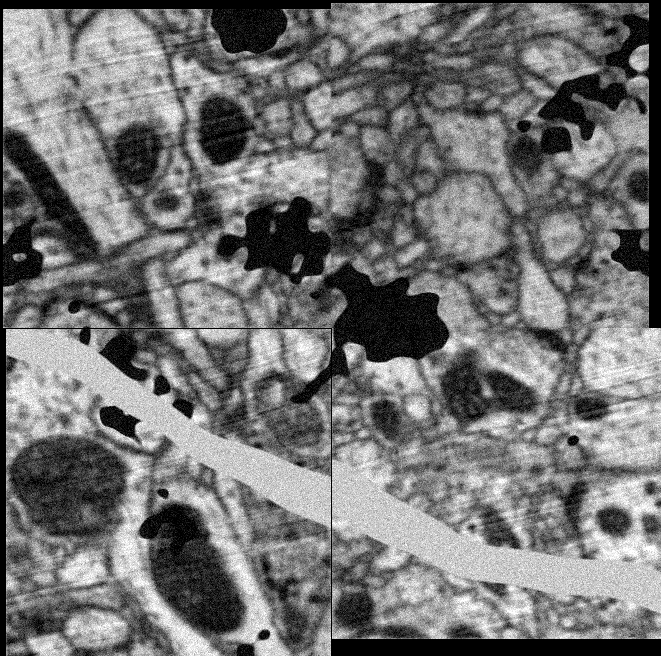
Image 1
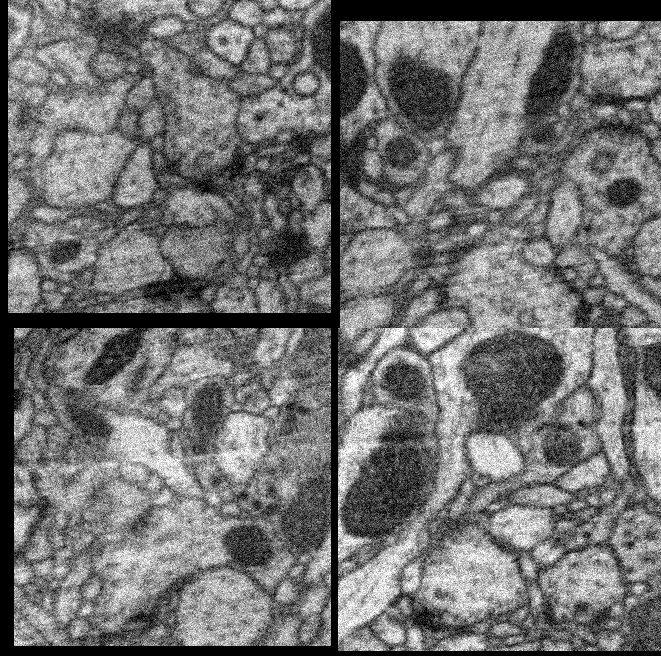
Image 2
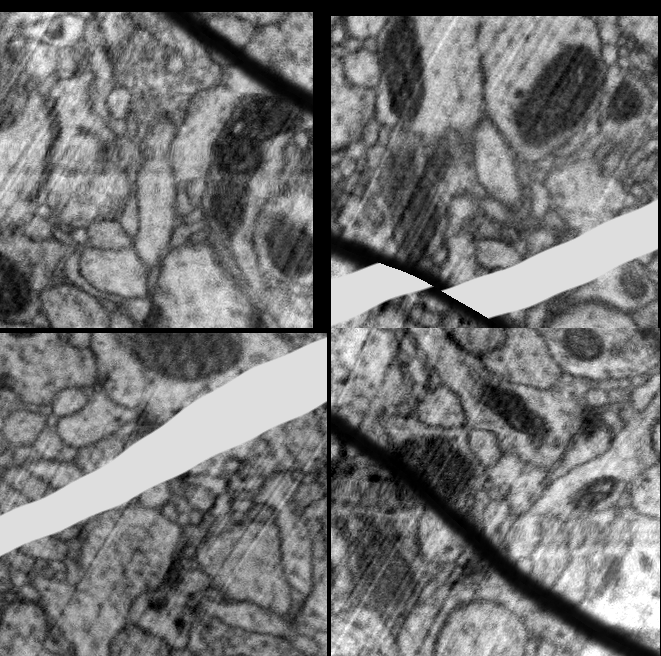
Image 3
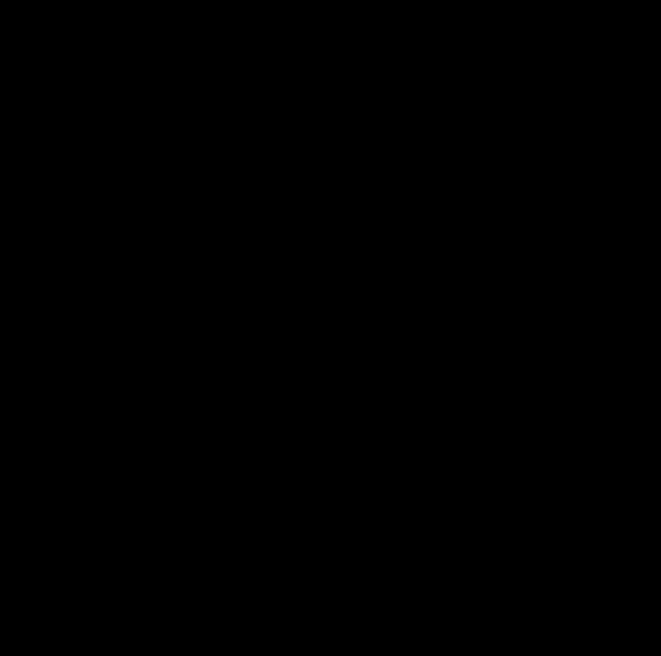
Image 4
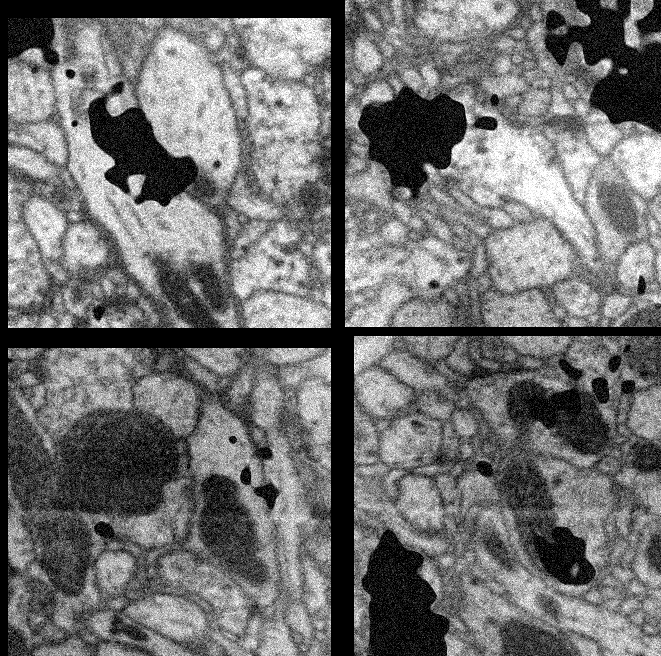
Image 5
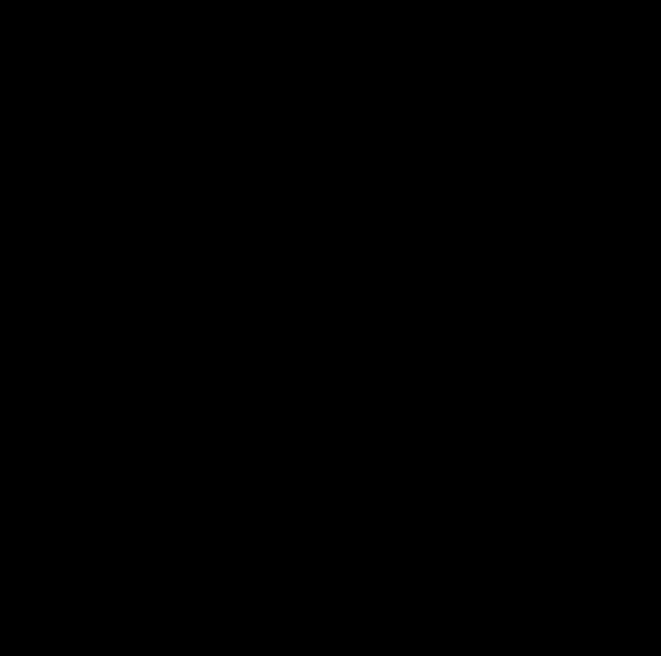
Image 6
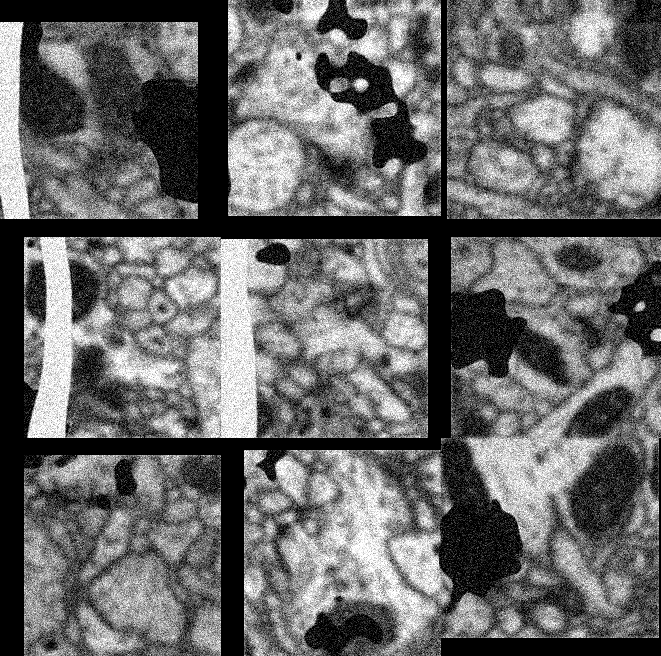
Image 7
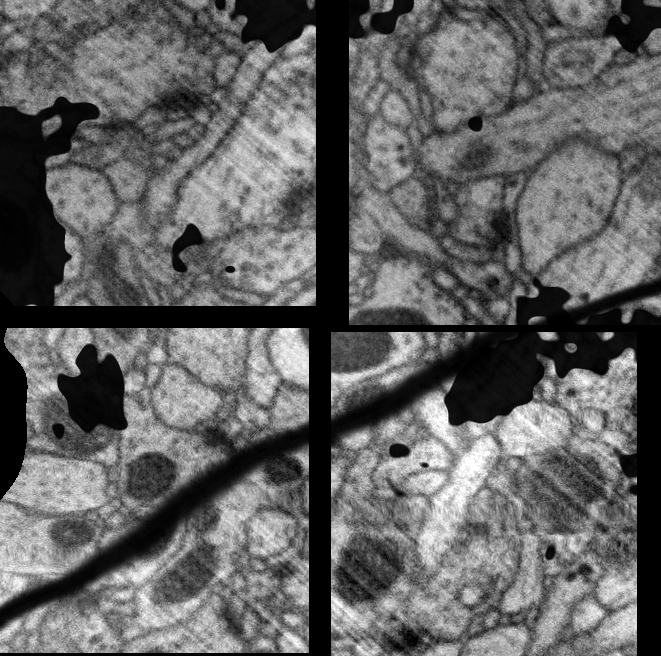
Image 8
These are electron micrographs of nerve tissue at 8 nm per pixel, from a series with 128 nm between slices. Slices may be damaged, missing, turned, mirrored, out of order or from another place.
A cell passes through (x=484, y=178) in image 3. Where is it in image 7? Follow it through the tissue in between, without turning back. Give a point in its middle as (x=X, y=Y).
(x=566, y=555)

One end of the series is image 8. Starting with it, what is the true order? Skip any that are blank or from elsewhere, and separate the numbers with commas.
8, 5, 1, 2, 7, 3

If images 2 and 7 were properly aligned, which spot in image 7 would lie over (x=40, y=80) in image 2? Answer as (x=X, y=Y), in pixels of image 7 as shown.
(x=168, y=524)

